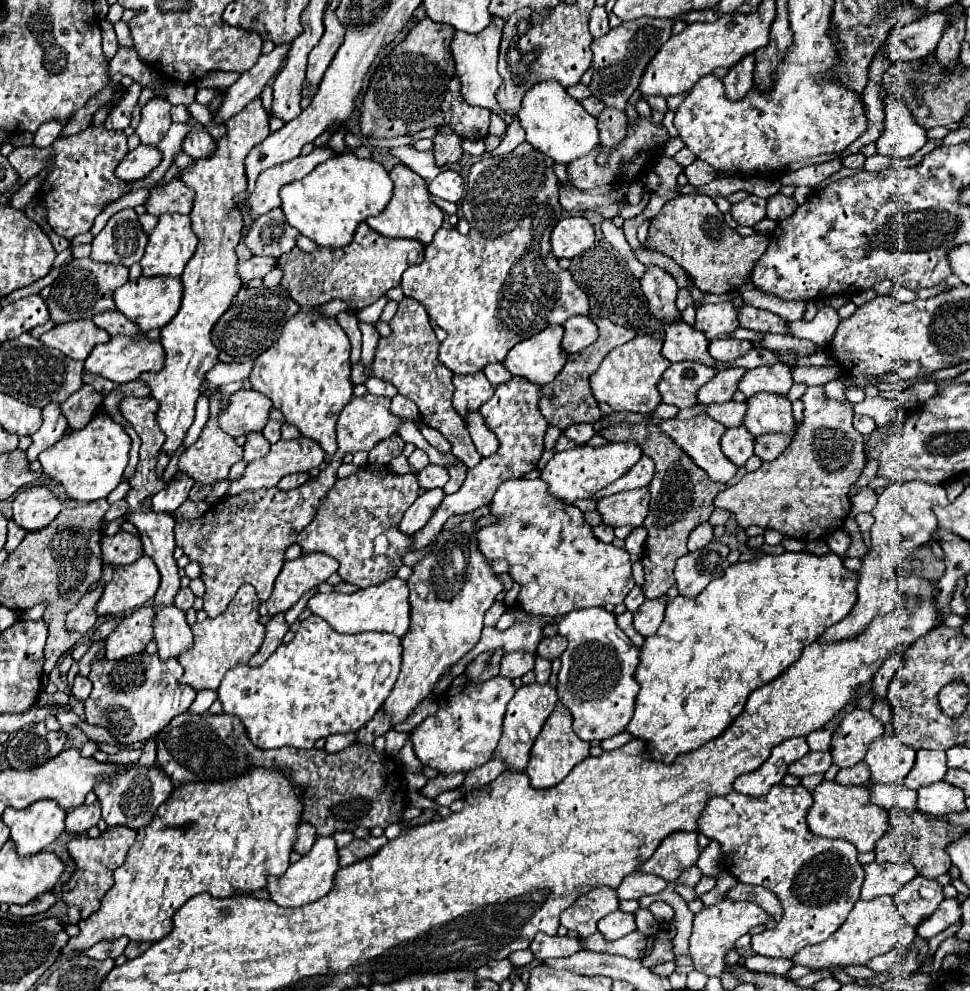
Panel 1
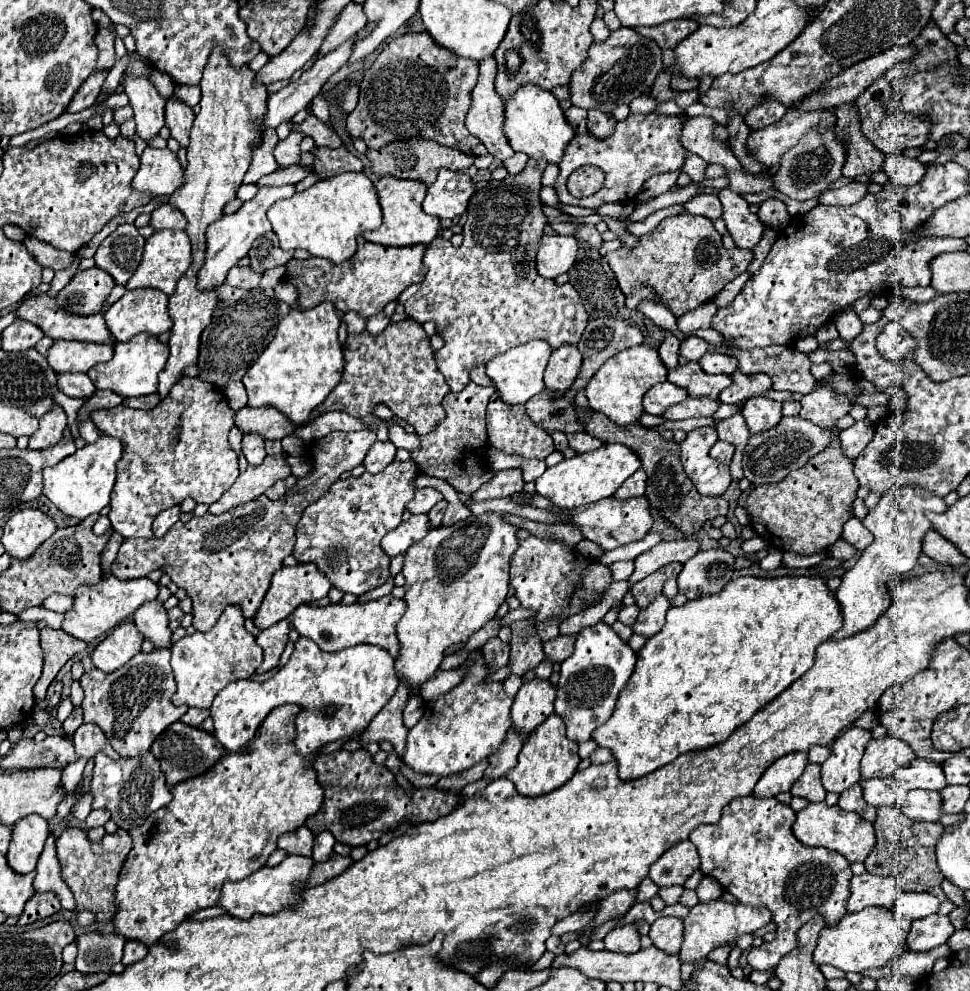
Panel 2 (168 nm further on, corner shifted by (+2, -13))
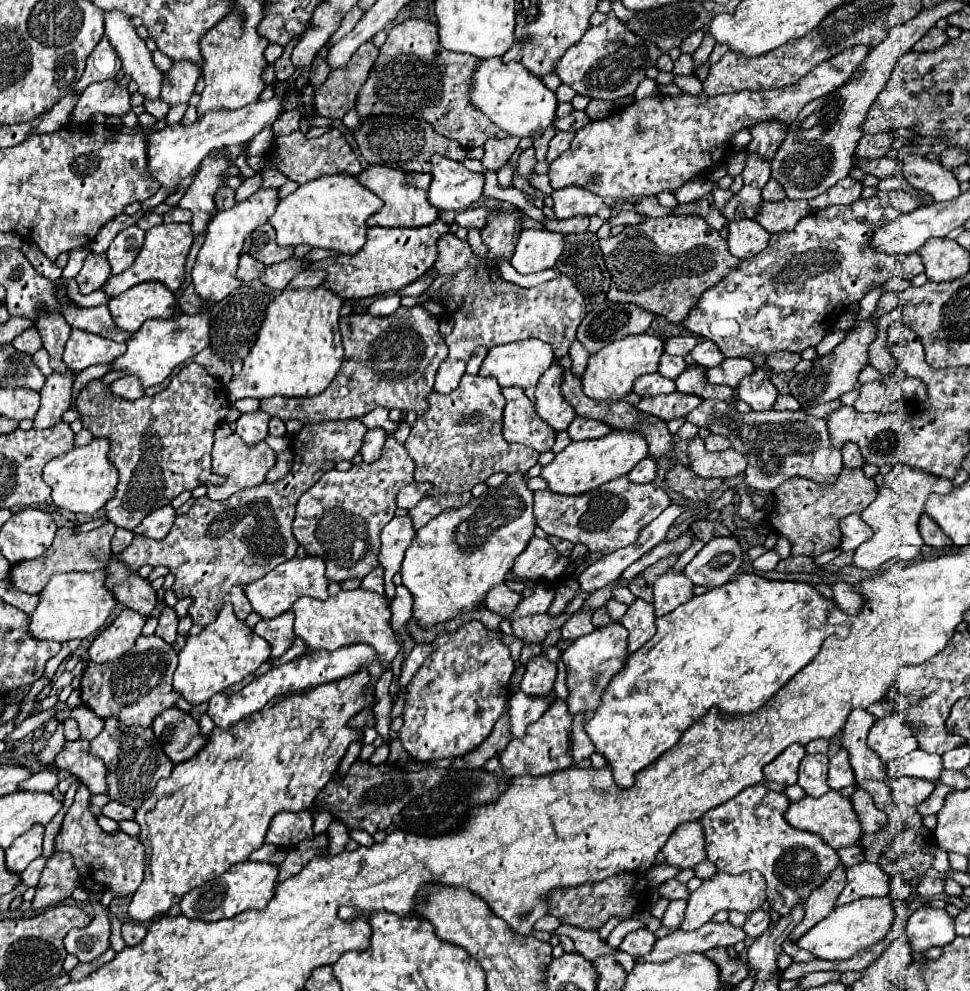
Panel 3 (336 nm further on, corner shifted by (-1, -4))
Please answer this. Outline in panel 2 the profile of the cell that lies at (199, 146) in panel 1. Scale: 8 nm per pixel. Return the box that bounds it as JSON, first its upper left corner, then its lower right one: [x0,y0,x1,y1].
[166,98,194,148]

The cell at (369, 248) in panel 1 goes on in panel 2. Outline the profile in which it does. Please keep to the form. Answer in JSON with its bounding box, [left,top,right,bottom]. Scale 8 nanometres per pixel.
[284,238,424,318]

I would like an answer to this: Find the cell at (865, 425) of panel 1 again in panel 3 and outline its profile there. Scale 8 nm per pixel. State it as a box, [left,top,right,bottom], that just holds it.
[843,443,863,469]

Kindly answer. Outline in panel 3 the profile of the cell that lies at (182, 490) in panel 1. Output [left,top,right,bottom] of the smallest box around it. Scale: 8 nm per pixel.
[133,505,175,541]

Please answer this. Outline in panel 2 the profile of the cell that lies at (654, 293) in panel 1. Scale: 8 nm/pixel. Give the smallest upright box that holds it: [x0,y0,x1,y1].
[658,330,680,368]

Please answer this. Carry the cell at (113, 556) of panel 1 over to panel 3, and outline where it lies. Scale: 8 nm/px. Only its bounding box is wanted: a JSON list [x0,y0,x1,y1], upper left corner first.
[117,419,367,627]

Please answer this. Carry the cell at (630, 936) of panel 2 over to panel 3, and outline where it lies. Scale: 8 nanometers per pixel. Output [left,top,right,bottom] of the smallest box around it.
[619,929,657,957]

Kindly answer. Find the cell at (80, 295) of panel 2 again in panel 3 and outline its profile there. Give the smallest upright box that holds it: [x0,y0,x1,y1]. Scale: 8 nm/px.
[75,253,111,295]

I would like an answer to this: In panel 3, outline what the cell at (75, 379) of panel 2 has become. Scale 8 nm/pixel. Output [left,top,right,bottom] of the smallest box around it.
[35,313,71,373]

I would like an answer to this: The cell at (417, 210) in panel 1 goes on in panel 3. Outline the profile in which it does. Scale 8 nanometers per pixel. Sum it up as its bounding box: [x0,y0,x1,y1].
[357,165,439,227]

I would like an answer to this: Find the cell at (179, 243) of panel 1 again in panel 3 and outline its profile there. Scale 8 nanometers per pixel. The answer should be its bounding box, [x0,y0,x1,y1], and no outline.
[103,223,193,297]

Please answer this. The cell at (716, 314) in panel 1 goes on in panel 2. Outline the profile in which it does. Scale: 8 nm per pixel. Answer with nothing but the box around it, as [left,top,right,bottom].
[680,336,708,360]

